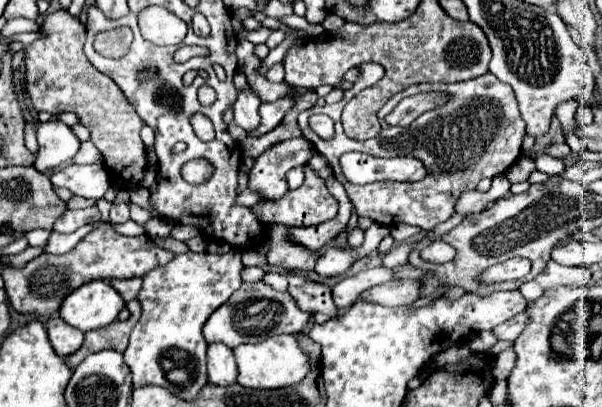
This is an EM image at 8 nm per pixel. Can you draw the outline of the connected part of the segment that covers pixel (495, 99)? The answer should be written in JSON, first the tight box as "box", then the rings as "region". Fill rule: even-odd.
{"box":[299,63,525,231],"region":[[[363,63],[361,77],[355,81],[355,85],[345,91],[345,97],[339,103],[314,107],[299,113],[299,127],[303,131],[303,137],[309,139],[315,149],[325,155],[329,165],[333,167],[333,173],[339,183],[343,183],[349,199],[353,201],[359,217],[369,217],[371,221],[379,225],[393,225],[393,223],[409,223],[417,225],[423,231],[433,229],[437,223],[447,221],[455,211],[453,203],[457,201],[457,195],[467,189],[475,189],[477,183],[485,177],[493,179],[501,173],[505,173],[521,155],[523,135],[525,135],[525,121],[519,115],[517,99],[513,95],[513,89],[507,83],[501,83],[495,75],[485,73],[481,77],[469,79],[465,83],[417,83],[407,87],[405,91],[393,95],[389,99],[389,111],[403,99],[421,91],[445,91],[451,95],[451,101],[439,109],[427,111],[421,117],[417,117],[409,127],[391,127],[385,123],[385,115],[381,117],[381,133],[375,139],[369,141],[355,141],[343,133],[341,127],[341,111],[343,107],[363,89],[375,85],[385,74],[385,69],[376,63]],[[315,113],[325,113],[335,121],[335,135],[333,139],[325,141],[309,127],[309,117]],[[347,151],[363,151],[375,157],[399,157],[399,155],[411,155],[425,163],[427,177],[417,183],[393,183],[393,181],[381,181],[381,183],[369,183],[369,185],[353,185],[343,175],[339,175],[339,157]]]}

